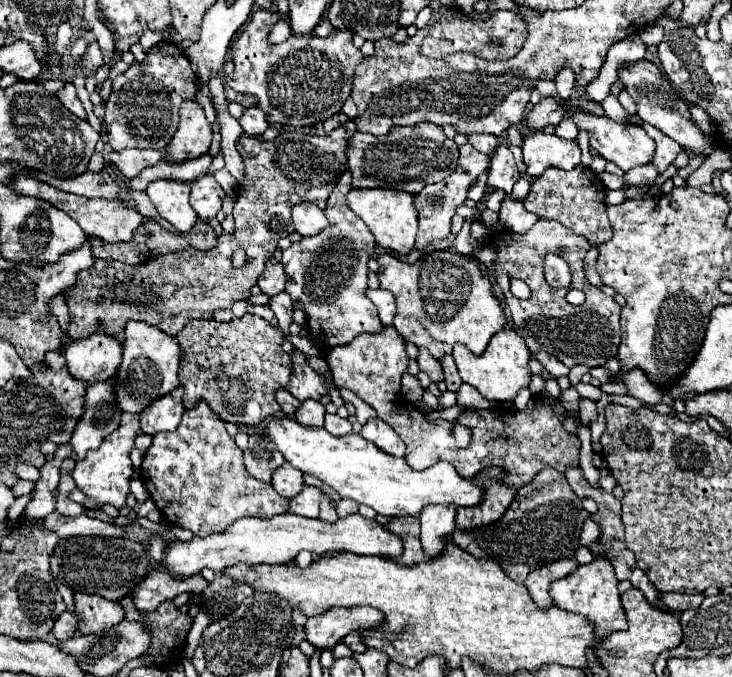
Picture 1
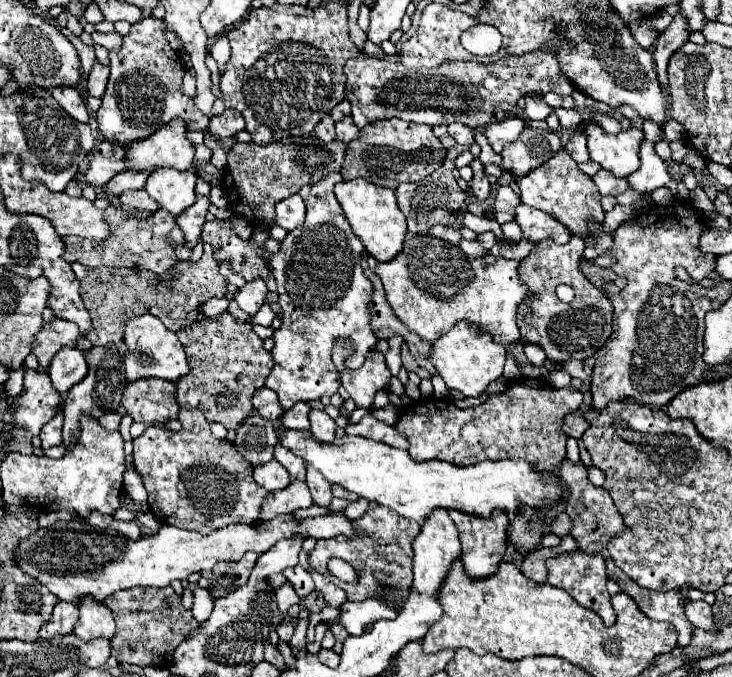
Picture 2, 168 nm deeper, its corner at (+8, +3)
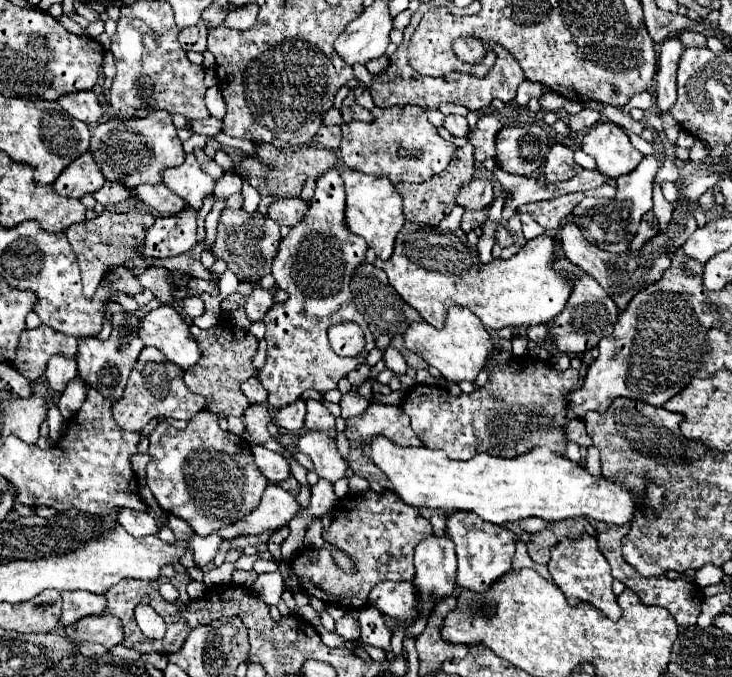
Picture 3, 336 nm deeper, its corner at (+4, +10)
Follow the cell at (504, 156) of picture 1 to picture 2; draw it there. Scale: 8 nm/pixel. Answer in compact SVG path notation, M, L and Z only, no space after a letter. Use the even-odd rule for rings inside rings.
M473 160L471 162L471 168L473 168L473 180L471 180L471 194L477 198L477 200L485 200L491 192L491 184L489 184L489 178L487 178L487 172L485 172L485 166L479 162L479 160Z

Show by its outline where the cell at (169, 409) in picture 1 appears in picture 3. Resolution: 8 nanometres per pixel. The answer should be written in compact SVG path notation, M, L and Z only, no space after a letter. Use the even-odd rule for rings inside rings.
M155 347L143 349L135 369L131 371L131 377L127 379L123 399L119 399L113 405L115 421L125 431L141 431L153 417L189 421L197 411L203 409L205 409L203 397L199 397L199 393L189 393L187 385L183 383L183 369L167 361Z

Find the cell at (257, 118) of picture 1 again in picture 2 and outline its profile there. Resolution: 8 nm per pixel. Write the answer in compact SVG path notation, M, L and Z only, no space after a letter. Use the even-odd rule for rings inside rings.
M225 110L221 116L211 118L209 130L217 138L231 138L231 136L239 134L241 130L245 130L245 120L243 120L243 116L239 116L239 112Z

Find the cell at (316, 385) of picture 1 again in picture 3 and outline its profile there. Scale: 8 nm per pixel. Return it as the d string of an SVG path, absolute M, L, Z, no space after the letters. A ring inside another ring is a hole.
M329 169L317 181L305 219L289 231L281 241L279 255L273 259L271 275L275 277L277 289L287 293L287 301L273 303L265 315L267 363L257 379L267 389L267 403L275 409L291 405L307 389L319 393L337 389L339 379L347 377L349 371L361 365L365 353L375 347L375 339L361 313L355 309L349 289L355 267L365 259L367 243L347 229L343 211L343 179L337 169ZM343 321L355 321L365 333L365 351L357 357L339 357L327 341L329 327Z

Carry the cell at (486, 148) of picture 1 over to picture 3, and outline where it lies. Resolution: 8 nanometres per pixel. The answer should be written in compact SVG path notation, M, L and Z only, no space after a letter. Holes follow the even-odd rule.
M447 115L445 117L445 129L455 135L455 137L467 137L469 135L469 125L467 125L467 119L461 117L461 115Z

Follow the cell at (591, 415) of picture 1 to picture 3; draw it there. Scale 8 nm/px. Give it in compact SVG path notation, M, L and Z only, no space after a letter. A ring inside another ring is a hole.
M579 419L569 421L569 425L565 427L565 435L569 441L575 441L581 447L591 447L591 437L585 431L585 423Z

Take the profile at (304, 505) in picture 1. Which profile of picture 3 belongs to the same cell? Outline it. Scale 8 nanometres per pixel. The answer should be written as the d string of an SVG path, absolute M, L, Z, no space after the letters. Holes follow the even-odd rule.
M267 485L257 509L241 521L219 529L219 535L223 539L235 539L241 535L261 535L263 531L287 525L291 517L295 517L297 509L299 505L291 493L283 491L279 485Z

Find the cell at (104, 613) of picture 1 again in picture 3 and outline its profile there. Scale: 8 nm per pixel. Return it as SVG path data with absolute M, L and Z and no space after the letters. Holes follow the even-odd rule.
M109 613L97 617L83 617L73 627L65 627L65 635L73 641L101 643L107 651L123 641L121 621Z

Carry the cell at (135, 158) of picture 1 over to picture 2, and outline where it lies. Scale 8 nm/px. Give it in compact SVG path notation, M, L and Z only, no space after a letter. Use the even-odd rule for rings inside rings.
M99 142L93 148L93 160L89 162L89 170L85 176L77 174L77 180L81 184L91 186L103 186L107 184L115 174L125 170L125 148L111 142Z

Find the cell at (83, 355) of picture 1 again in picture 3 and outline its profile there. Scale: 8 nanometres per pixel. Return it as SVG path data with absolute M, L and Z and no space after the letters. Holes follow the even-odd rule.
M55 355L49 359L45 369L45 379L49 383L49 389L55 393L63 393L63 389L75 375L77 375L77 363L73 357Z

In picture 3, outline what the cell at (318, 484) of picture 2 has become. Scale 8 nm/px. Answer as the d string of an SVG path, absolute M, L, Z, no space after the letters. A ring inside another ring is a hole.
M307 431L299 437L297 441L299 451L307 453L313 463L315 463L315 473L321 479L327 479L331 483L335 483L337 479L341 479L347 471L347 461L339 455L337 451L337 443L333 437L327 437L327 433L315 433L315 431Z

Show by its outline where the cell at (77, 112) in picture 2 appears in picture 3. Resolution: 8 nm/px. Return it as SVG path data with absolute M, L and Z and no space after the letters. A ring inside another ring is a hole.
M79 91L59 97L59 105L83 123L97 123L101 119L101 105L93 91Z

